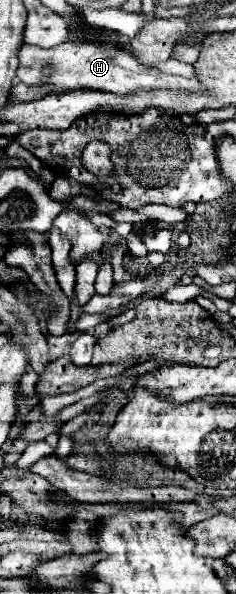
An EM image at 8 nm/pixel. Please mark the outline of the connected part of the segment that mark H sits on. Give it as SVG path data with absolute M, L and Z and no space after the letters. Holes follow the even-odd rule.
M62 43L52 49L40 49L34 45L26 45L20 49L20 67L16 77L30 87L52 87L58 91L68 89L100 89L118 95L134 93L138 89L182 89L182 91L200 91L200 83L196 79L186 79L180 75L168 75L154 67L140 65L132 55L124 49L104 47L100 43ZM50 67L52 73L48 79L42 79L42 69Z

